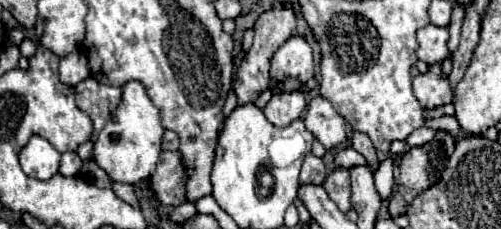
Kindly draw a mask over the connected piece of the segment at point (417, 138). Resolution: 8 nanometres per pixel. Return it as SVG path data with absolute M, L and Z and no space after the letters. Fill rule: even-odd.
M421 126L421 128L417 128L415 132L411 132L411 136L407 136L405 142L407 142L409 146L423 146L423 144L429 142L433 136L435 136L435 130L429 130L429 128Z

